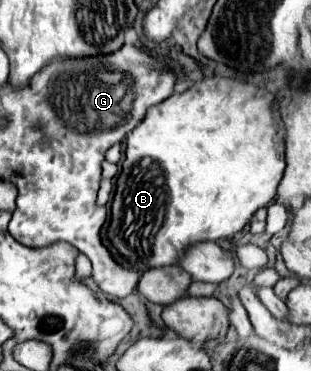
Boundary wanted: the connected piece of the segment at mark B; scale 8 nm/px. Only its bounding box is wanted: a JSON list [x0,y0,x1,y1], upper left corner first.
[107,78,285,274]

